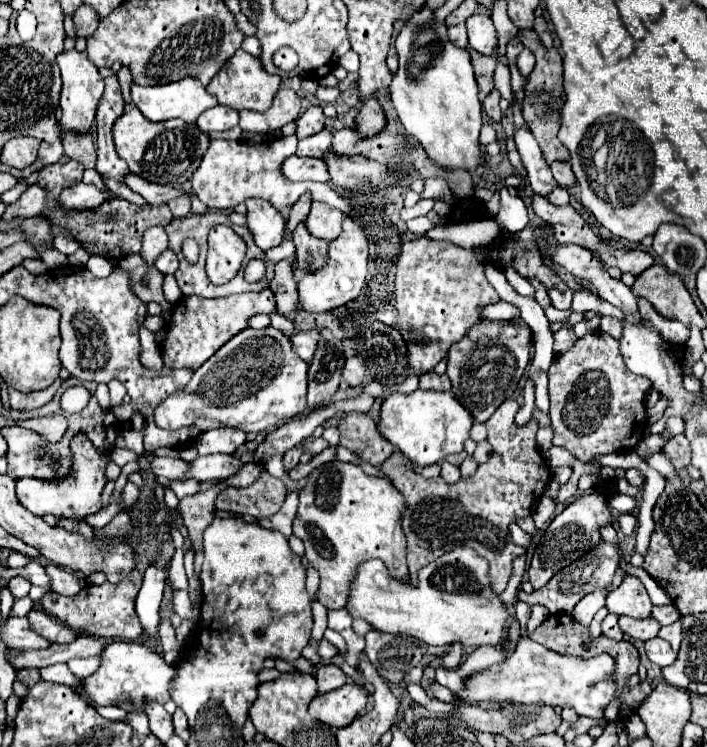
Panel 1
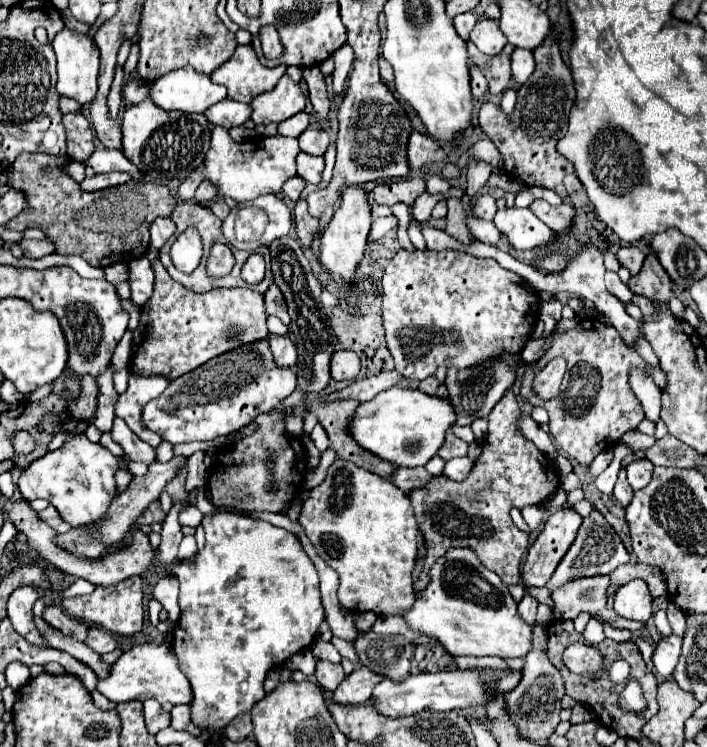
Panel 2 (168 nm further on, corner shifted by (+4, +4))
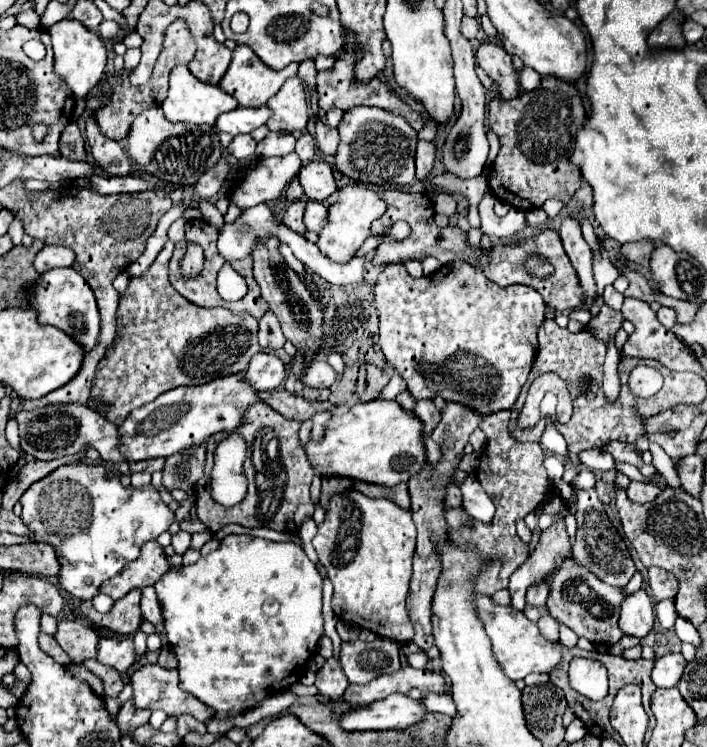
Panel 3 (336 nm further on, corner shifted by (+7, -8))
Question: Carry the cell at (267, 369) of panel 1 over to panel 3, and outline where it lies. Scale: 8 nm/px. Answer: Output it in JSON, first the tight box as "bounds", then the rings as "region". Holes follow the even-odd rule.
{"bounds":[119,376,259,462],"region":[[[227,376],[203,386],[179,386],[163,392],[153,402],[135,408],[119,426],[119,450],[129,462],[171,456],[183,448],[205,442],[217,432],[233,432],[243,412],[259,402],[255,390],[243,384],[243,376]]]}

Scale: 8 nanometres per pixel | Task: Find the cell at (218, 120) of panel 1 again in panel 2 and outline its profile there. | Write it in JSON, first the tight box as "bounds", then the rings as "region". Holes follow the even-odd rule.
{"bounds":[204,98,250,130],"region":[[[226,98],[226,100],[210,106],[204,112],[204,116],[210,124],[230,130],[230,128],[240,126],[244,120],[250,118],[250,104],[238,104],[238,102]]]}

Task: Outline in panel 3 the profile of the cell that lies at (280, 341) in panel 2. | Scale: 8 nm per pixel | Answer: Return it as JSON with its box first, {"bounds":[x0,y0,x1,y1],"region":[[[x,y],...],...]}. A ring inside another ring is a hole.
{"bounds":[245,352,285,390],"region":[[[259,352],[251,358],[245,372],[245,382],[255,390],[275,390],[285,380],[285,364],[267,352]]]}

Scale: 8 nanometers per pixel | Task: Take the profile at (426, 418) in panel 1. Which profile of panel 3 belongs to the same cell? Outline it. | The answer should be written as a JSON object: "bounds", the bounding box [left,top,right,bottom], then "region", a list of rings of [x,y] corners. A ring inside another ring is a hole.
{"bounds":[305,400,427,486],"region":[[[373,400],[357,404],[345,414],[333,414],[325,424],[321,442],[309,440],[305,454],[313,472],[321,478],[339,476],[381,486],[407,482],[427,462],[421,420],[405,412],[395,400]]]}

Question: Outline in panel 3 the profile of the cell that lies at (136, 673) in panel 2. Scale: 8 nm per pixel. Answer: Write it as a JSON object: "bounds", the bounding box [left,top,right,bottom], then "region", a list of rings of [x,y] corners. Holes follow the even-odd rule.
{"bounds":[131,664,215,722],"region":[[[157,664],[153,666],[143,666],[131,674],[131,686],[133,686],[133,700],[137,708],[149,708],[149,710],[163,710],[169,716],[181,716],[181,714],[191,714],[201,722],[207,722],[215,716],[215,710],[199,702],[195,696],[183,692],[179,688],[179,676],[177,670],[165,670]]]}

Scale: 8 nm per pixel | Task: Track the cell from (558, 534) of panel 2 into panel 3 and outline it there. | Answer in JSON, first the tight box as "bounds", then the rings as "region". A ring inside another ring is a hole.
{"bounds":[507,520,571,610],"region":[[[557,520],[551,528],[541,532],[535,552],[531,552],[529,560],[511,576],[507,588],[511,594],[511,608],[523,610],[527,588],[537,580],[551,576],[551,572],[555,572],[555,564],[559,564],[567,552],[571,552],[571,540],[565,532],[565,522]]]}

